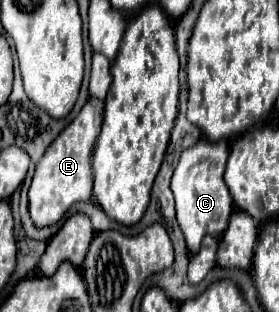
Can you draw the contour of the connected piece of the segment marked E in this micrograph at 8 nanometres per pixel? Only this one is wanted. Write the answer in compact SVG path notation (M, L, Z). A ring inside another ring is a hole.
M88 98L78 116L54 138L52 148L44 154L44 160L36 166L28 200L30 216L38 228L56 224L74 202L86 202L92 196L92 148L104 120L104 102Z

